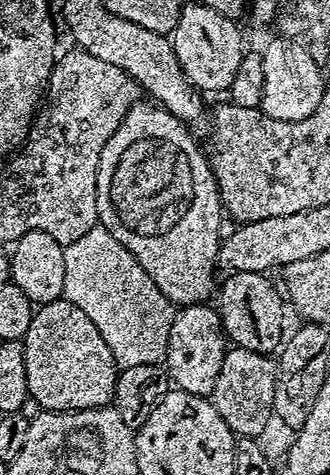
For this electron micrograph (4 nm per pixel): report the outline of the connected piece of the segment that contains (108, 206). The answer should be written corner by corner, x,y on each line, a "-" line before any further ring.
152,101
138,102
126,113
126,117
118,125
118,129
114,129
110,141
106,141
106,145
100,154
98,173
96,174
96,196
98,197
98,213
96,214
96,218
99,226
106,228
135,257
138,265
142,265
142,269
146,269
146,273
150,273
154,285
158,285
158,289
162,289
162,293
177,308
189,307
195,303
207,304
211,300
208,299
211,295
213,298
214,283
212,287
212,270
217,270
220,257
220,244
222,242
220,234
220,221
222,218
220,190
216,184
212,166
208,163
205,148
203,146
199,147
196,144
195,137
188,131
191,131
189,124
181,121
177,115
169,113
164,107

